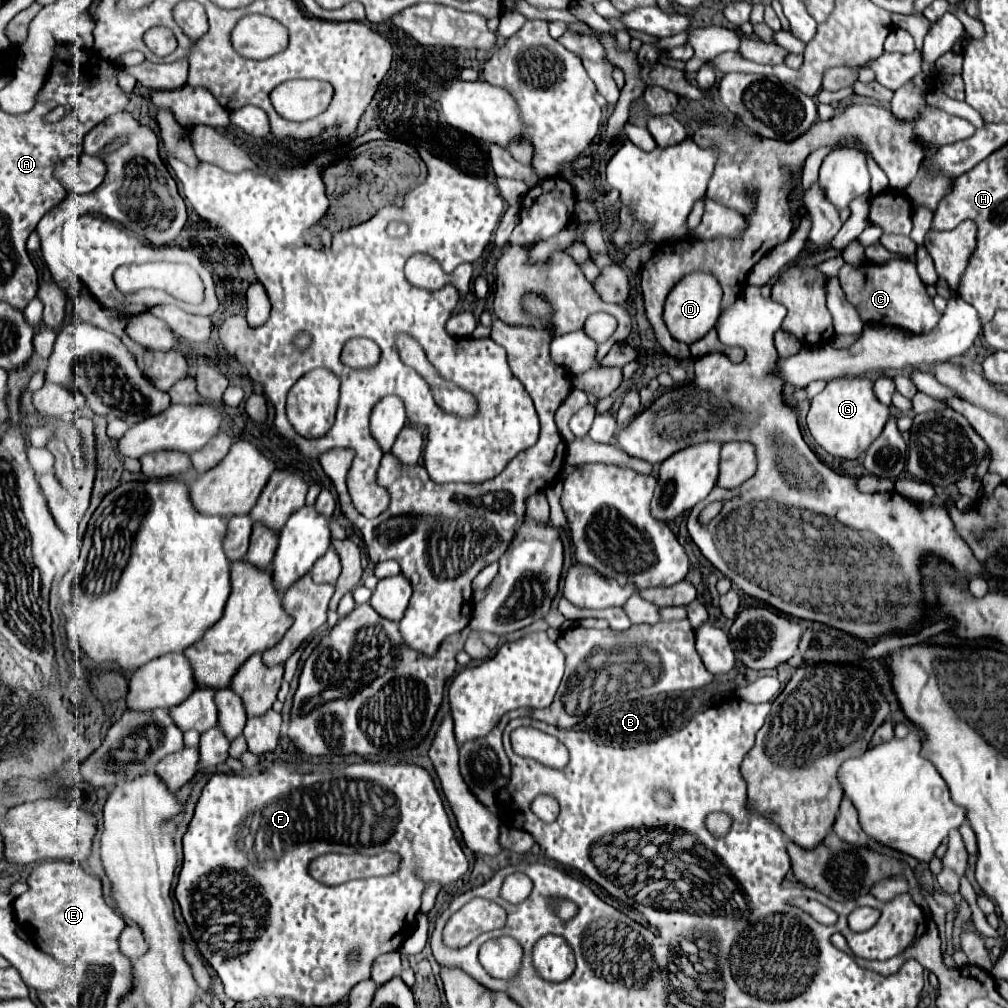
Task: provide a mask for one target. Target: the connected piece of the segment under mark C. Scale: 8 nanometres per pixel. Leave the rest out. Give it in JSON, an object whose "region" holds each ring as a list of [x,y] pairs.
{"region":[[[891,260],[887,264],[865,262],[859,268],[845,264],[839,272],[839,282],[863,322],[883,322],[885,326],[901,326],[913,334],[927,334],[941,318],[941,312],[933,306],[933,298],[927,294],[927,286],[921,282],[915,262],[911,260]]]}

